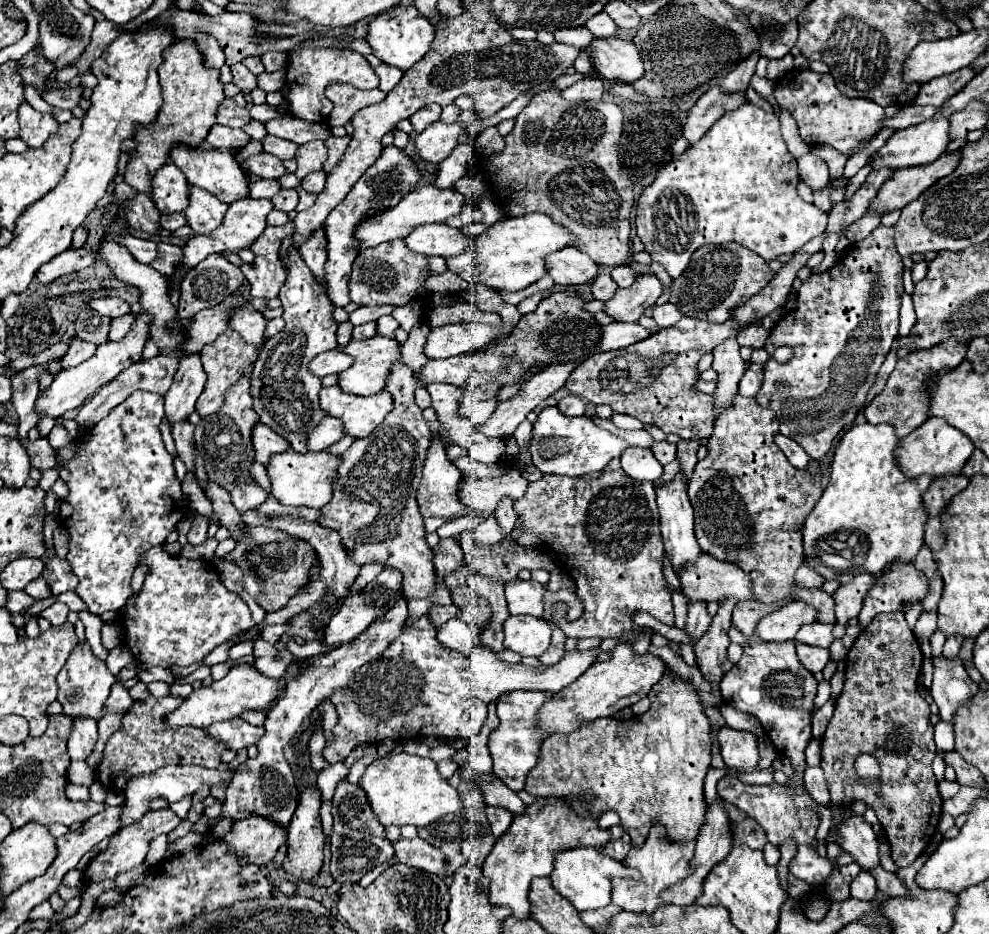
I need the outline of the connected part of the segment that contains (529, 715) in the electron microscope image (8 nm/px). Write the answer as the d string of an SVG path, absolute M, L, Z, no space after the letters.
M513 690L505 692L497 698L497 716L499 726L489 736L489 754L493 758L493 774L505 782L511 790L519 792L525 786L525 778L529 770L537 764L539 748L545 734L537 728L537 710L551 698L552 694L545 691L525 692Z

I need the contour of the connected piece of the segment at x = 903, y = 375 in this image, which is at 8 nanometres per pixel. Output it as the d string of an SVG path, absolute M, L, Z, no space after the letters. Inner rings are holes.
M953 338L943 344L945 354L937 352L939 348L931 348L931 350L919 350L913 354L907 354L903 360L897 362L895 370L889 374L889 380L885 384L883 394L879 394L865 410L865 418L871 424L879 424L879 422L887 422L895 428L897 438L907 436L909 432L913 432L917 426L921 426L927 420L927 410L929 410L929 398L925 392L925 382L931 378L931 374L939 372L939 368L953 368L957 366L967 352L967 346L961 346L959 342L953 342ZM951 350L951 352L949 352Z

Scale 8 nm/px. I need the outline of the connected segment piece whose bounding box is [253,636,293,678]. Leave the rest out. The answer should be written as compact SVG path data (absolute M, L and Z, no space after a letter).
M257 636L255 644L255 666L257 672L261 672L267 678L281 678L281 674L285 674L289 662L293 660L293 656L287 652L287 656L281 656L279 650L275 646L271 646L269 642L265 642L261 636Z

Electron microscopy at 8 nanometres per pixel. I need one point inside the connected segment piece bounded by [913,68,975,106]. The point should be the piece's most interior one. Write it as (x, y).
(934, 93)

